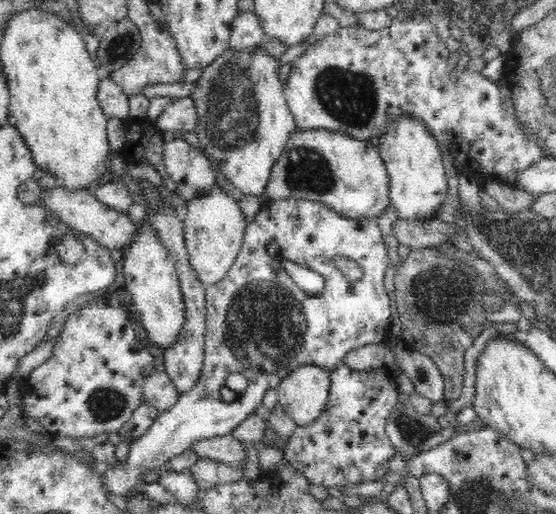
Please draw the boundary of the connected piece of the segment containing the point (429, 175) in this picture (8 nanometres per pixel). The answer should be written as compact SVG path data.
M402 117L391 122L378 148L390 176L389 195L399 219L407 222L436 219L439 207L448 200L448 176L440 147L423 121Z

